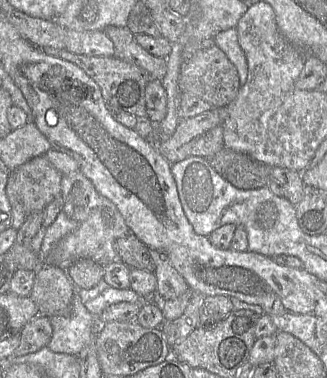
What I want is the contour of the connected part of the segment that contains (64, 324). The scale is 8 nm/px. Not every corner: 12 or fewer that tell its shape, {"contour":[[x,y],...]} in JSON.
{"contour":[[74,284],[71,311],[53,316],[48,348],[78,355],[102,322]]}

